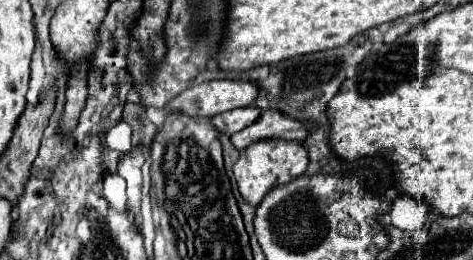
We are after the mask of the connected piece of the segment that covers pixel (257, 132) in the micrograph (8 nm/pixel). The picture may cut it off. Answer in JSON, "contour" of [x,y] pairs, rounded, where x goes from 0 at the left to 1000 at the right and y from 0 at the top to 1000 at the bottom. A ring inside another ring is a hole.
{"contour":[[[552,435],[552,450],[518,488],[505,512],[488,519],[488,550],[501,581],[522,573],[539,542],[556,535],[603,535],[632,542],[653,512],[653,481],[636,481],[636,465],[611,465],[611,450],[594,450],[594,435]]]}

